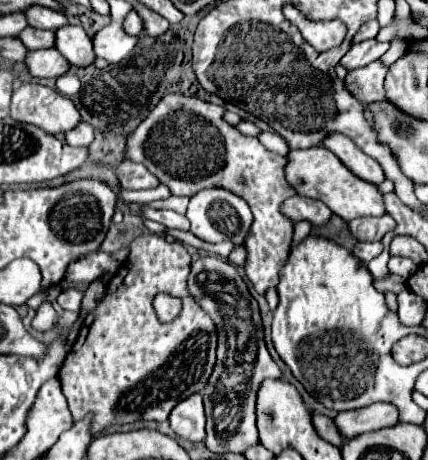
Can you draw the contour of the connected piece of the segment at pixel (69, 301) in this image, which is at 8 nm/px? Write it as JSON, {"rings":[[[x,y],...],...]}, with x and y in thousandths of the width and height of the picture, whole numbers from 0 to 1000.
{"rings":[[[143,635],[133,657],[152,670],[152,674],[166,674],[166,678],[185,678],[189,674],[189,635]]]}

